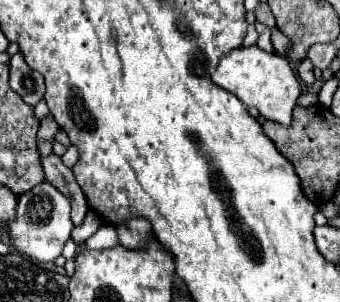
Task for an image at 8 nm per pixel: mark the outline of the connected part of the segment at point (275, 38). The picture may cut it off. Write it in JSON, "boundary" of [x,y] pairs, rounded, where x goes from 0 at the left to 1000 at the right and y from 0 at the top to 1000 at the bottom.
{"boundary":[[[800,93],[800,152],[806,152],[806,172],[812,179],[841,179],[847,152],[853,152],[853,132],[818,99],[818,93]]]}

